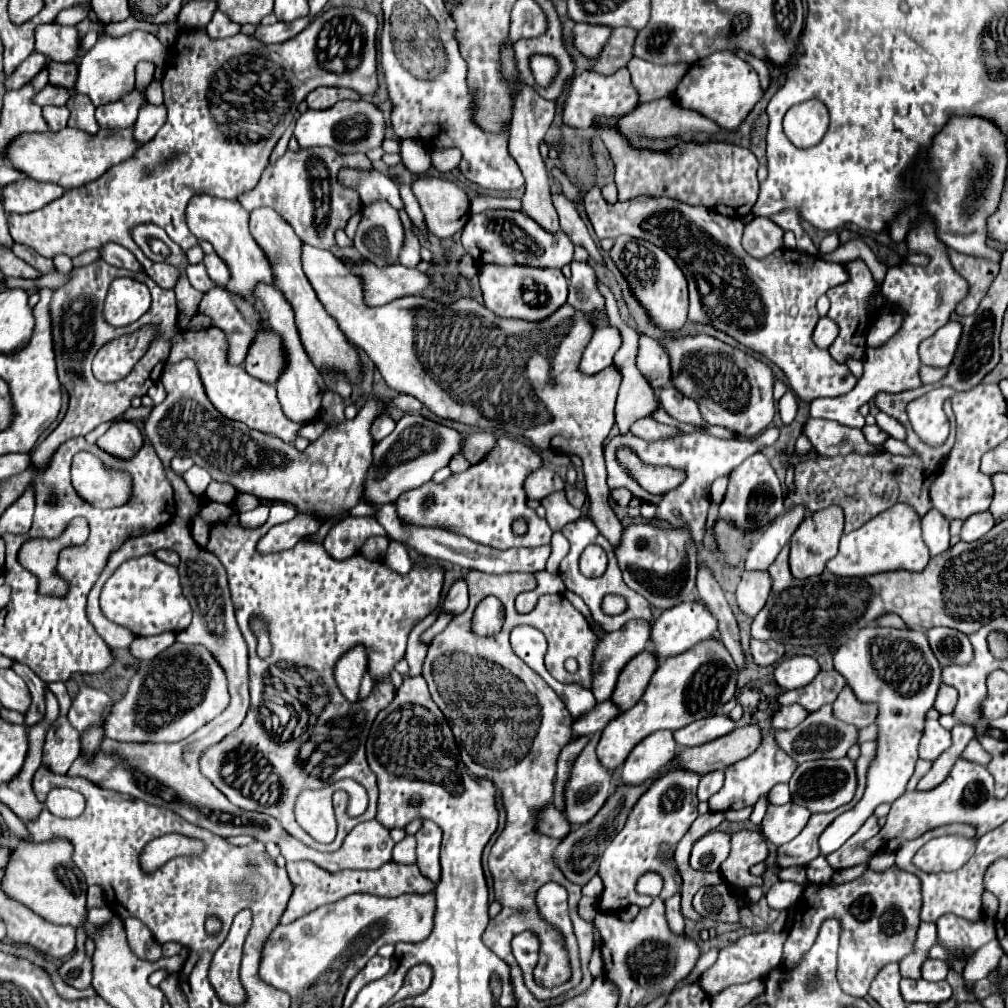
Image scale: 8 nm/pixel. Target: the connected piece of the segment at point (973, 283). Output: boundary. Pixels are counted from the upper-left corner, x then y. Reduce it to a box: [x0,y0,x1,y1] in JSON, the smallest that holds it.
[951,251,999,317]

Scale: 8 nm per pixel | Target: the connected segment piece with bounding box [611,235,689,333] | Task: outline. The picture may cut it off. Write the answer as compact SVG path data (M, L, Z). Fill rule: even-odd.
M621 235L615 239L611 259L617 263L621 273L625 273L631 291L641 301L641 305L649 311L653 323L657 323L663 331L677 331L687 321L687 279L677 263L661 251L657 245L645 239L633 239L629 235Z

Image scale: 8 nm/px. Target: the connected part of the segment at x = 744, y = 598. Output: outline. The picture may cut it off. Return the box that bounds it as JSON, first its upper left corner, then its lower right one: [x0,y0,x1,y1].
[737,571,773,617]

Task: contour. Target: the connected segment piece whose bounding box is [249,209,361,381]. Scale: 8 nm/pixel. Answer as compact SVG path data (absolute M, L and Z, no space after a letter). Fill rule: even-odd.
M255 209L251 213L249 231L257 245L265 251L271 267L273 267L273 279L275 287L283 291L285 299L293 305L295 311L295 323L301 335L301 343L305 351L309 353L311 361L319 369L333 369L333 371L345 371L349 381L357 381L361 377L361 365L355 349L349 345L347 337L337 327L335 319L325 311L321 301L317 299L311 283L305 279L303 267L301 267L301 239L293 233L293 229L273 211L273 209Z

